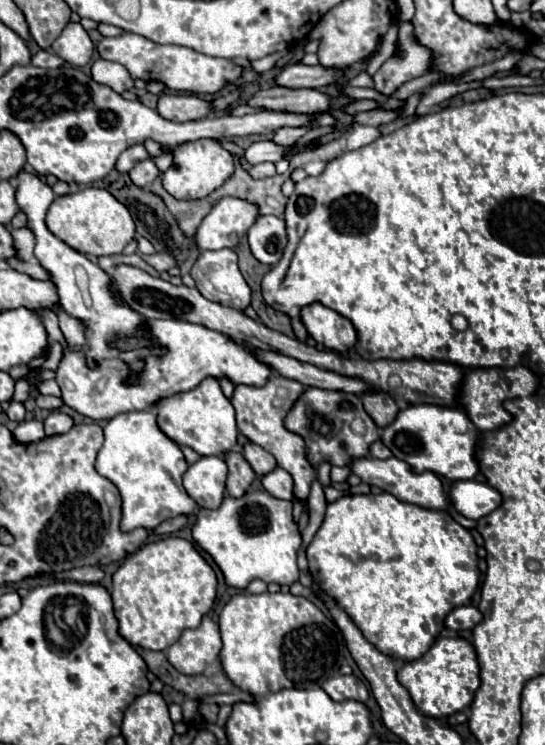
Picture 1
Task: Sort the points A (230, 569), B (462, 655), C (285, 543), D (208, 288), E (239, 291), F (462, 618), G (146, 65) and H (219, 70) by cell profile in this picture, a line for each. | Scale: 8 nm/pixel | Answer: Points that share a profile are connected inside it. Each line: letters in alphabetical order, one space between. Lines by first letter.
A C
B
D E
F
G H

